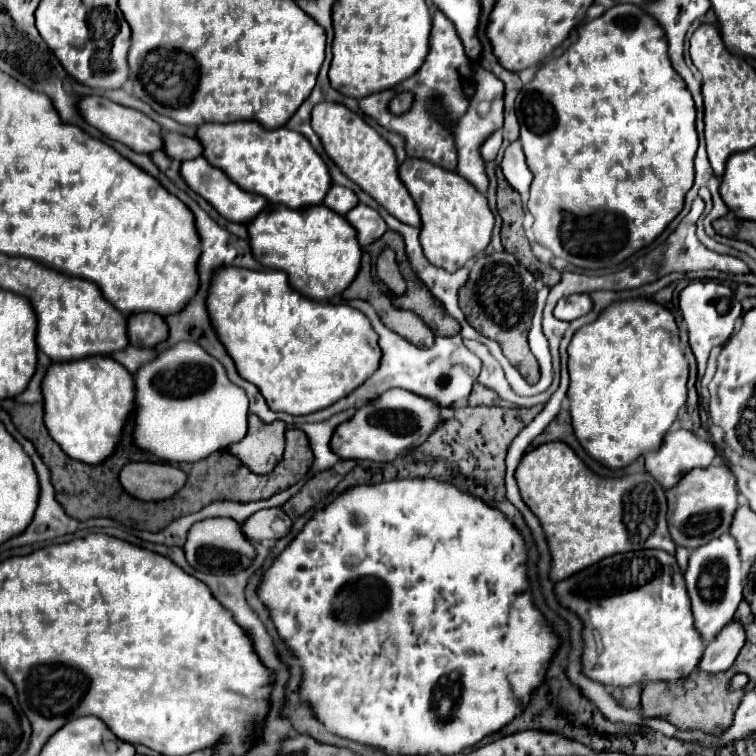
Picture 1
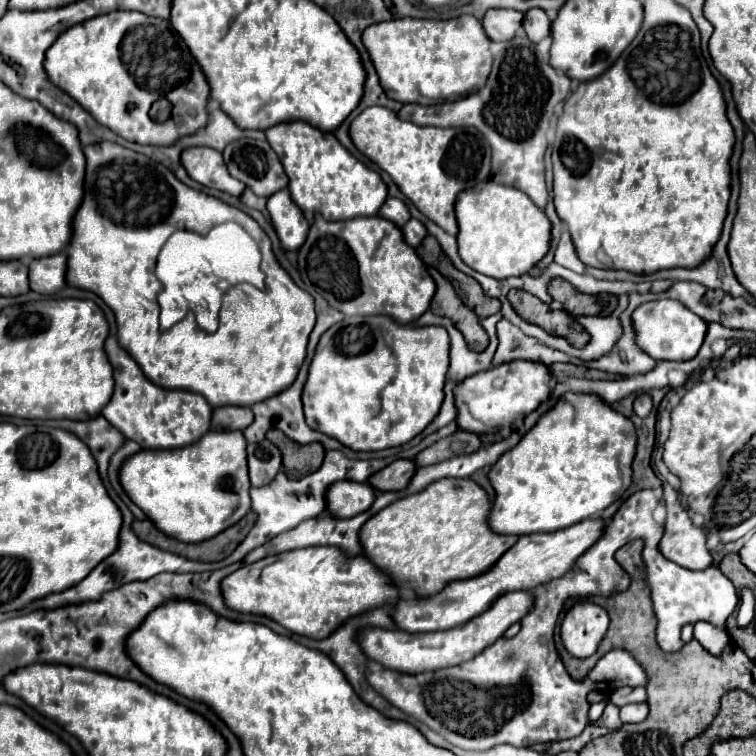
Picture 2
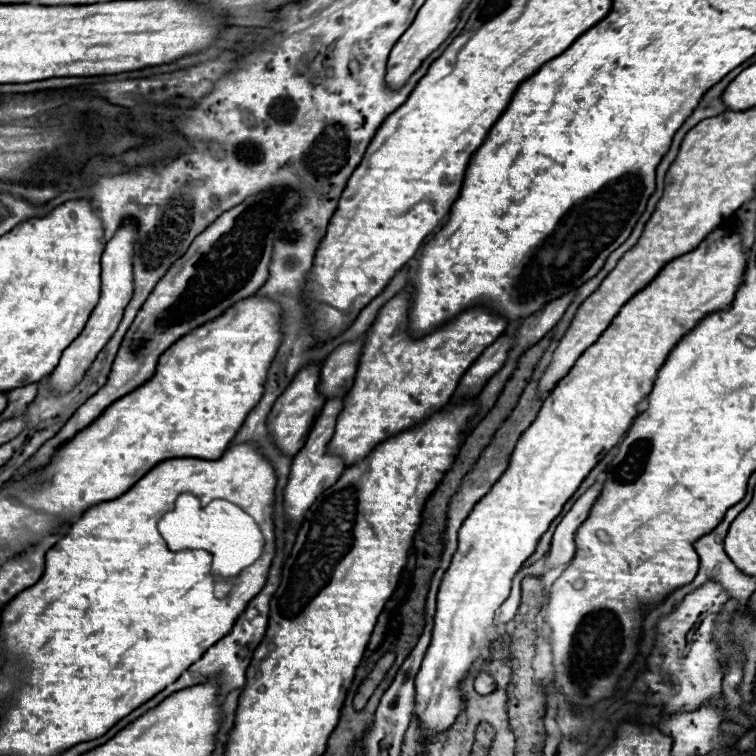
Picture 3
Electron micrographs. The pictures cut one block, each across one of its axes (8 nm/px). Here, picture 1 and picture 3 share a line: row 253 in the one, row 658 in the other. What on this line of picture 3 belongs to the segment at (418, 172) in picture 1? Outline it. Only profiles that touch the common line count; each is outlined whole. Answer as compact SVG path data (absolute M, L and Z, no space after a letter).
M718 228L704 240L700 250L688 252L688 256L678 256L668 262L660 274L640 290L624 308L616 314L604 334L576 360L570 372L554 386L550 396L542 402L536 420L522 432L516 450L510 456L508 468L502 472L494 488L480 498L472 508L470 516L464 520L458 532L458 550L444 574L438 592L438 606L434 616L434 632L422 666L416 676L416 696L414 696L414 716L420 724L420 732L428 738L432 734L446 732L464 710L464 696L460 686L470 674L472 666L482 654L482 646L490 646L488 628L494 626L494 612L510 594L512 578L522 568L522 564L534 554L538 540L548 532L554 518L562 512L568 498L578 490L582 480L590 470L602 460L602 456L620 442L620 436L630 428L636 418L636 404L644 400L654 378L668 358L670 350L686 336L704 316L710 312L726 310L736 294L736 288L744 274L746 256L742 252L740 236L732 234L730 228Z

